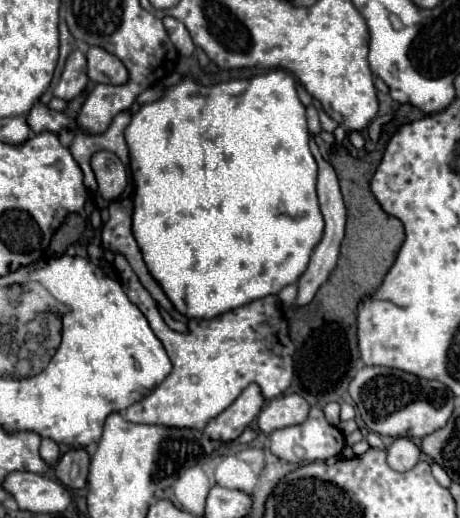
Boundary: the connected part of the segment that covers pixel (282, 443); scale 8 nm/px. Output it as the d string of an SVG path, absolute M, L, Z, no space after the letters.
M311 407L309 417L307 417L303 423L273 431L273 433L269 435L269 441L271 441L271 453L273 453L273 455L277 455L279 459L285 459L285 461L289 461L289 463L297 463L297 465L307 463L307 461L311 463L311 461L317 461L317 459L325 461L325 459L329 459L331 455L339 455L341 449L345 447L345 437L343 437L343 433L341 433L337 427L333 427L333 425L325 419L323 409L319 409L319 407Z

